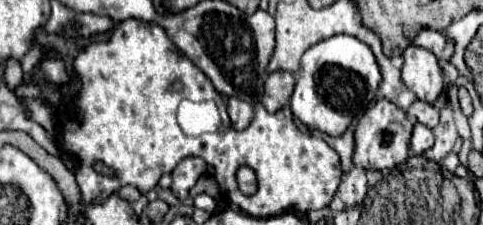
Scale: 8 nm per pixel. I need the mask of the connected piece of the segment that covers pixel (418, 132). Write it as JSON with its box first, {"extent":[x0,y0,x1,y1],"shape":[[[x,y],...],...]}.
{"extent":[411,123,433,155],"shape":[[[415,123],[413,137],[411,137],[411,153],[423,155],[433,145],[433,131],[421,123]]]}

